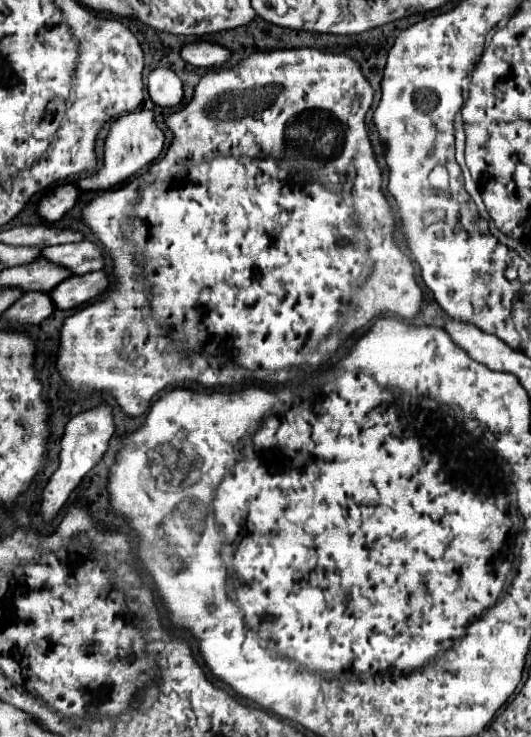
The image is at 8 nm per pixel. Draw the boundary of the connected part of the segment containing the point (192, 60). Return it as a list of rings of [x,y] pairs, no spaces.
[[[196,41],[182,47],[182,59],[194,67],[204,67],[204,69],[222,67],[230,61],[230,57],[232,57],[232,51],[216,43]]]

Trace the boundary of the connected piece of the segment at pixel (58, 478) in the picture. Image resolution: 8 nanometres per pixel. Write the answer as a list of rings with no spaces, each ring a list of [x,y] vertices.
[[[100,403],[84,413],[78,413],[76,417],[70,419],[70,423],[66,425],[66,433],[62,437],[62,451],[60,451],[60,467],[58,471],[50,477],[48,485],[44,487],[42,493],[42,521],[44,523],[52,523],[54,517],[58,515],[58,511],[66,505],[70,493],[80,485],[80,481],[84,479],[84,475],[102,459],[104,451],[108,449],[108,441],[114,433],[114,413],[112,407],[108,403]]]

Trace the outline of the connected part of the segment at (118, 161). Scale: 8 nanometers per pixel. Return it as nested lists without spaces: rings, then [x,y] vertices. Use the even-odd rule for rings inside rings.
[[[142,109],[126,113],[114,121],[104,143],[104,167],[86,179],[80,179],[78,187],[84,191],[108,191],[114,185],[120,185],[134,177],[140,169],[146,169],[162,153],[164,147],[164,131],[156,123],[156,115],[156,109]]]

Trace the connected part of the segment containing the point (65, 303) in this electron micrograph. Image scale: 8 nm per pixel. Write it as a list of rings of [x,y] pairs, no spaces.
[[[94,271],[86,275],[74,275],[60,283],[50,297],[54,299],[58,309],[74,309],[82,303],[98,299],[110,287],[110,279],[104,271]]]

